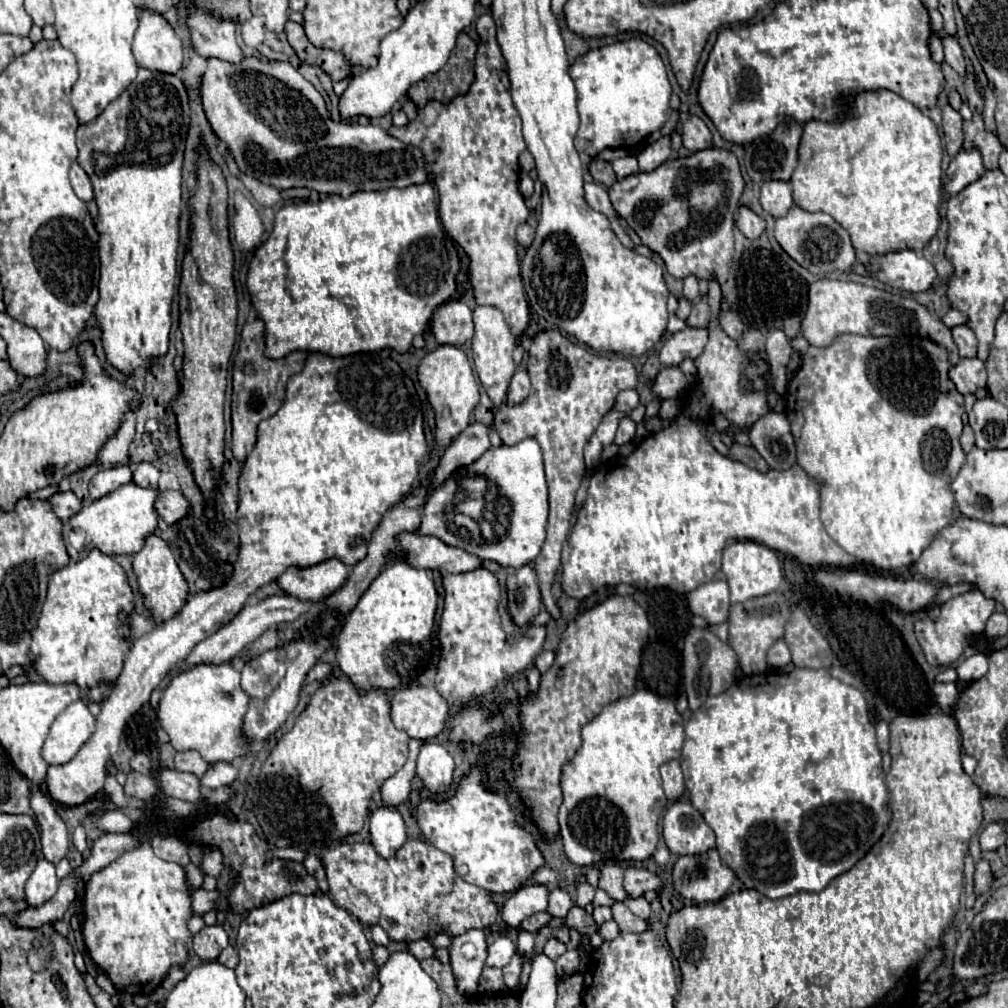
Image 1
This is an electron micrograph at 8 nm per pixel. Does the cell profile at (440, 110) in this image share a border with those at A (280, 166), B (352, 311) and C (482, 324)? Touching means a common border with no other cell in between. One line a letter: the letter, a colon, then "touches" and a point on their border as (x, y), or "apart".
A: touches (415, 147)
B: touches (439, 216)
C: touches (503, 315)

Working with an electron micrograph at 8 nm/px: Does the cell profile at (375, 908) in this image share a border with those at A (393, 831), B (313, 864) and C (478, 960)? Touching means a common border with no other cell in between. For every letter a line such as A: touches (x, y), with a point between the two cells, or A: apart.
A: touches (380, 855)
B: touches (324, 870)
C: touches (467, 930)

